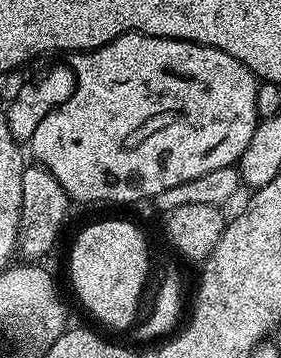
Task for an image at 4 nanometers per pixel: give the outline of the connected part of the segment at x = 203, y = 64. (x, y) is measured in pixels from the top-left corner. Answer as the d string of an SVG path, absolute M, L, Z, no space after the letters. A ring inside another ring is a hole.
M126 33L113 39L100 49L81 52L78 61L78 90L65 103L61 103L41 123L37 123L37 131L33 131L29 142L31 153L38 164L43 165L65 187L68 198L75 201L147 201L157 195L177 187L177 183L189 183L189 179L198 179L208 171L217 171L217 167L229 167L238 162L239 157L249 147L249 139L253 139L253 131L257 131L261 120L257 111L257 91L260 80L245 63L233 59L233 55L225 55L225 51L217 51L217 47L198 45L192 41L178 41L172 37L151 37L148 33Z

